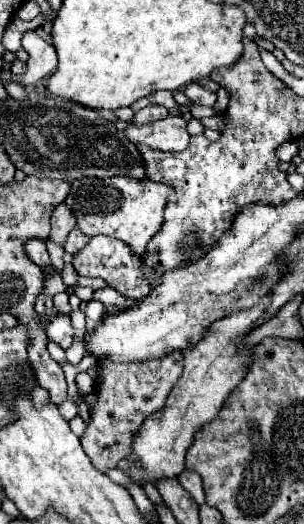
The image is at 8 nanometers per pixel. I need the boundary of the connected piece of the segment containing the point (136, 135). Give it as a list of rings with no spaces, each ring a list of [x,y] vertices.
[[[167,116],[165,120],[157,120],[145,126],[131,126],[125,132],[131,142],[147,144],[161,152],[183,152],[191,138],[181,116]]]

